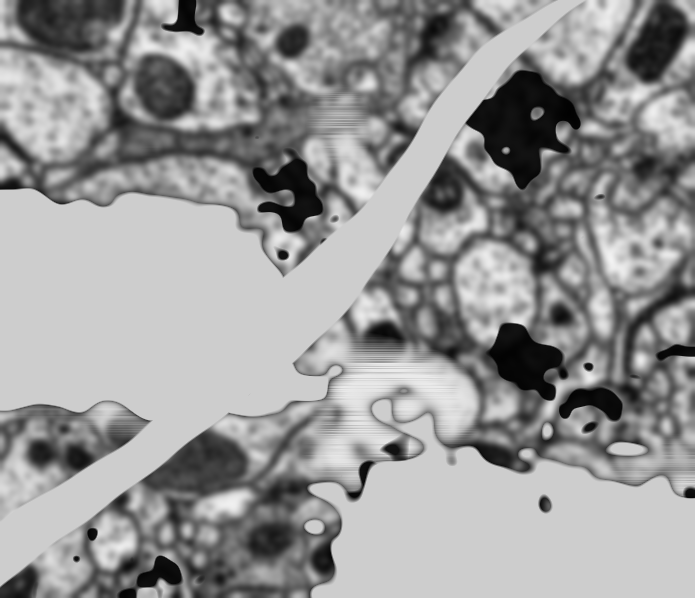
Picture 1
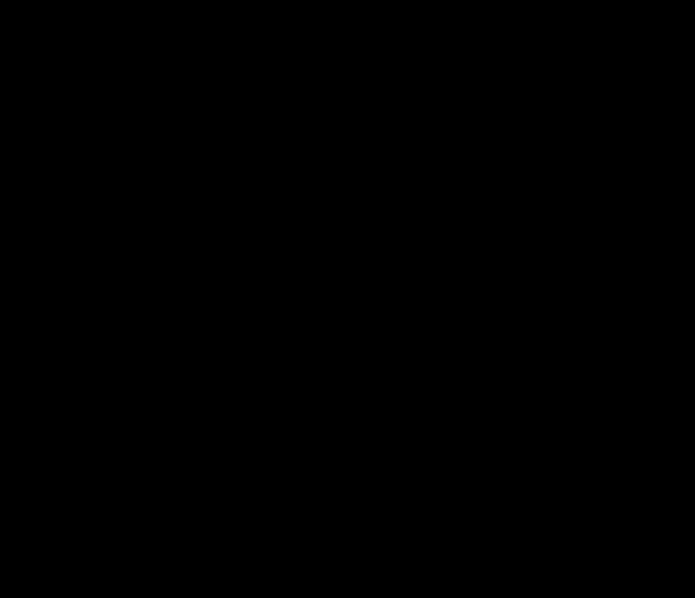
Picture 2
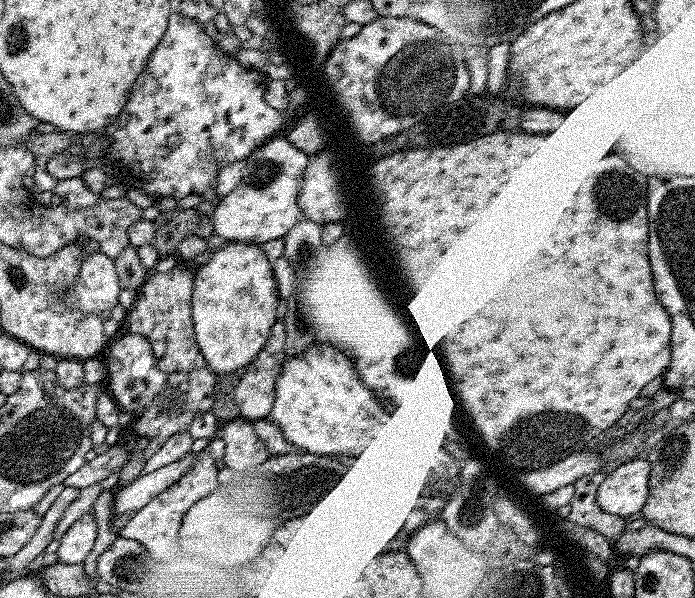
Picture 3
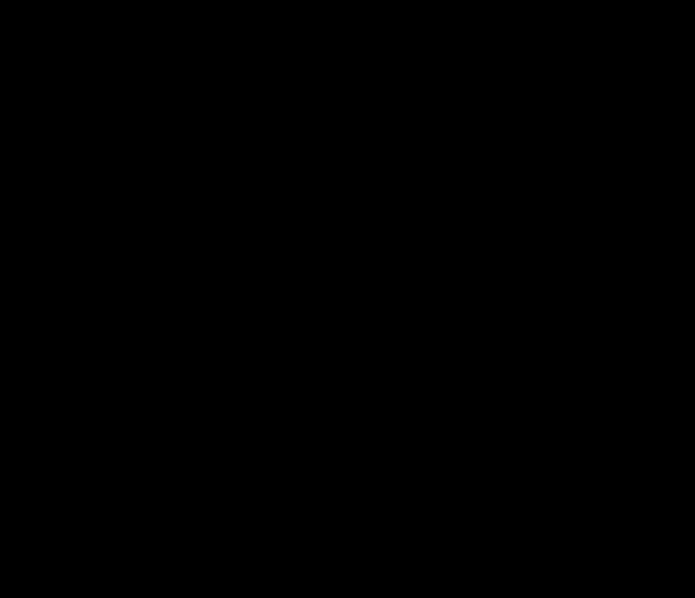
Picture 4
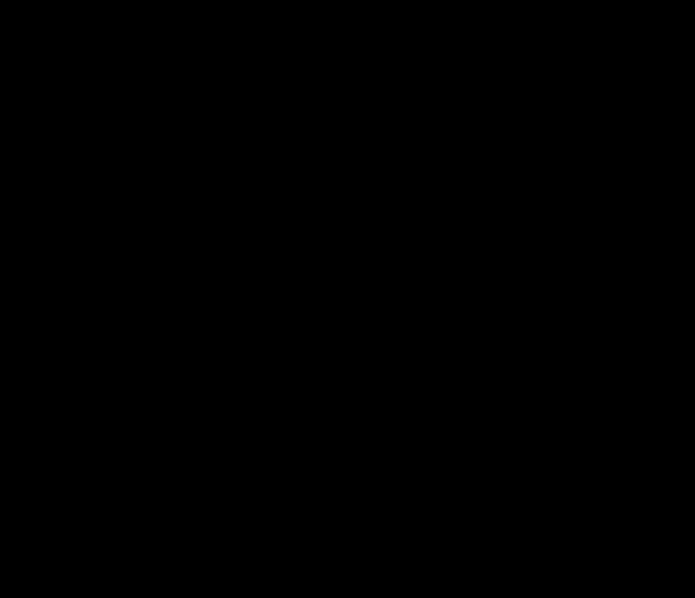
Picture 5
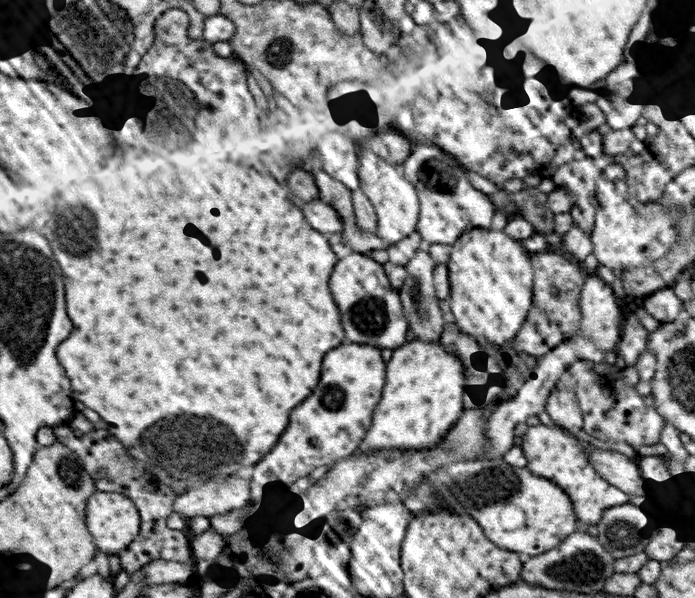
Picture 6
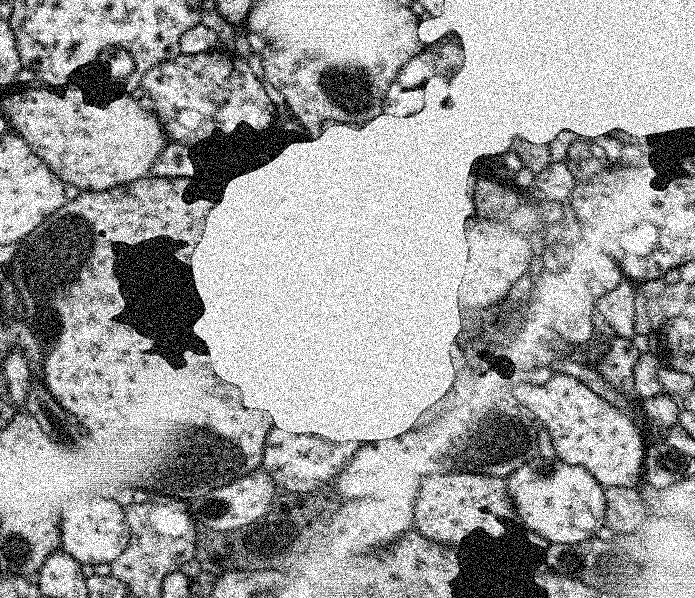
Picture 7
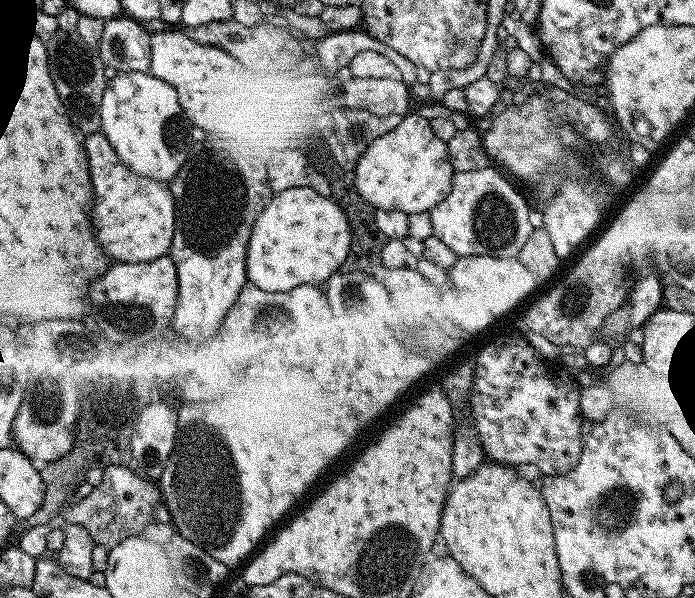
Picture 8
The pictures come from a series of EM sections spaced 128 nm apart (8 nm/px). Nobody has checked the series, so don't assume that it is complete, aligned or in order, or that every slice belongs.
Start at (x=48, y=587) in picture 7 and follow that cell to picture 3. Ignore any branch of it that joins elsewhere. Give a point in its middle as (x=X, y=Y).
(x=663, y=583)

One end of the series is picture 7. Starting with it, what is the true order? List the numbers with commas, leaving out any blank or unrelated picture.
7, 8, 1, 6, 3

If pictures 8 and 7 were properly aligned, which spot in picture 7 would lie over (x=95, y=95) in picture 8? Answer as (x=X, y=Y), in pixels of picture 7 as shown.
(x=576, y=547)

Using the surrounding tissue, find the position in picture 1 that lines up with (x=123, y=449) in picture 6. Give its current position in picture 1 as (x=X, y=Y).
(x=96, y=439)

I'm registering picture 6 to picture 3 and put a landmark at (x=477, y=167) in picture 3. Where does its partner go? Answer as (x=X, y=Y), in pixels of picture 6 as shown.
(x=150, y=204)

